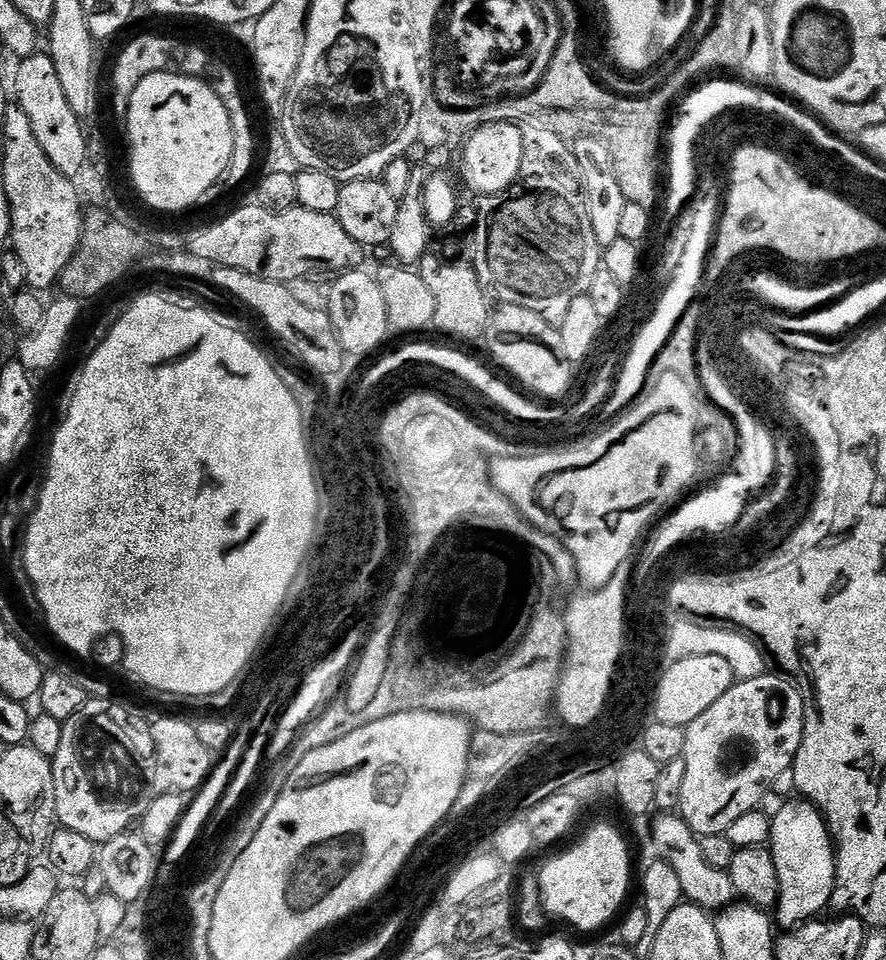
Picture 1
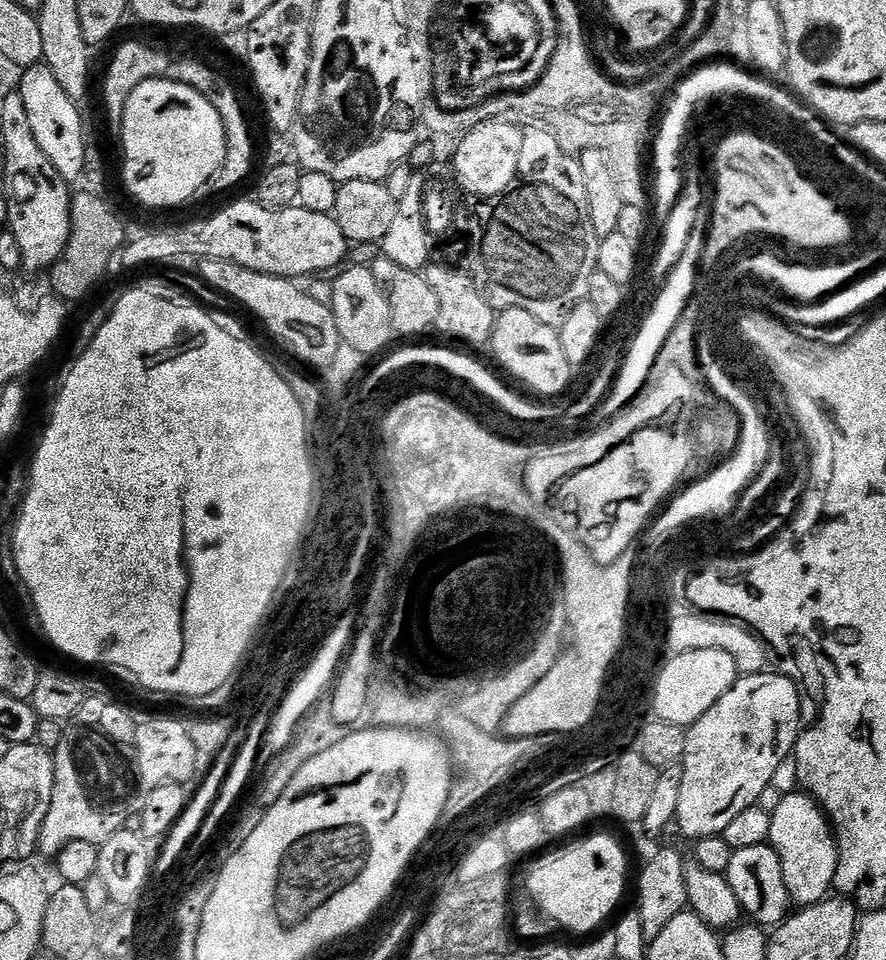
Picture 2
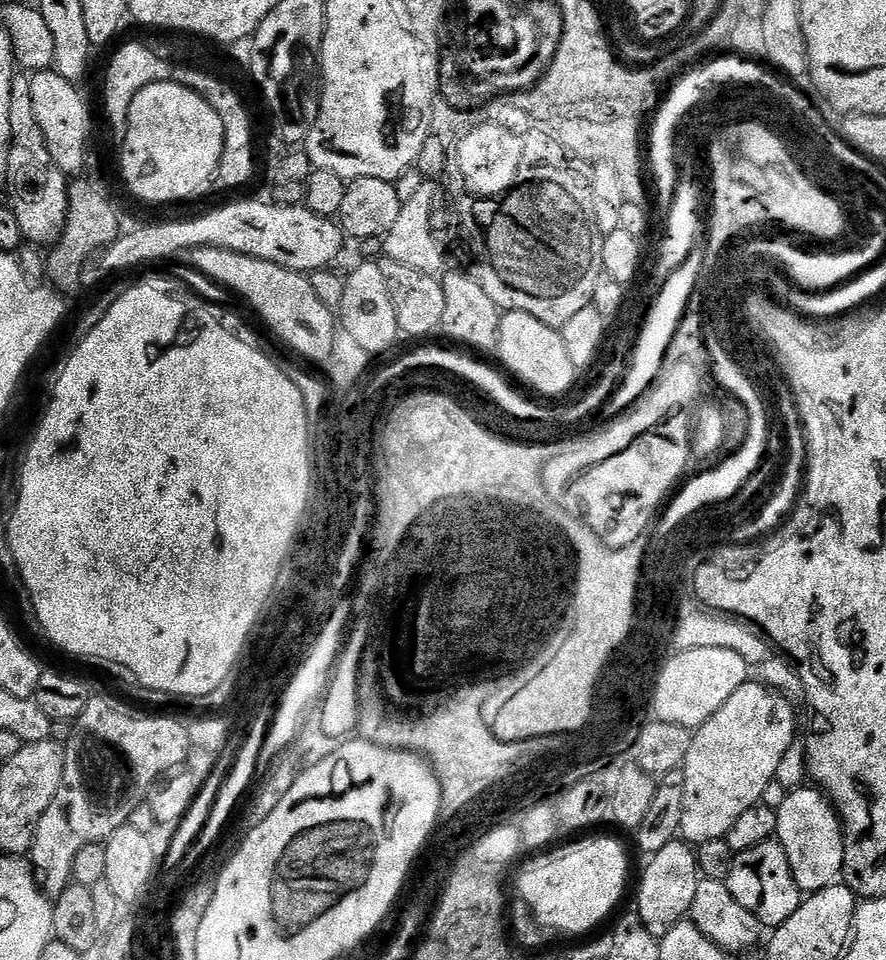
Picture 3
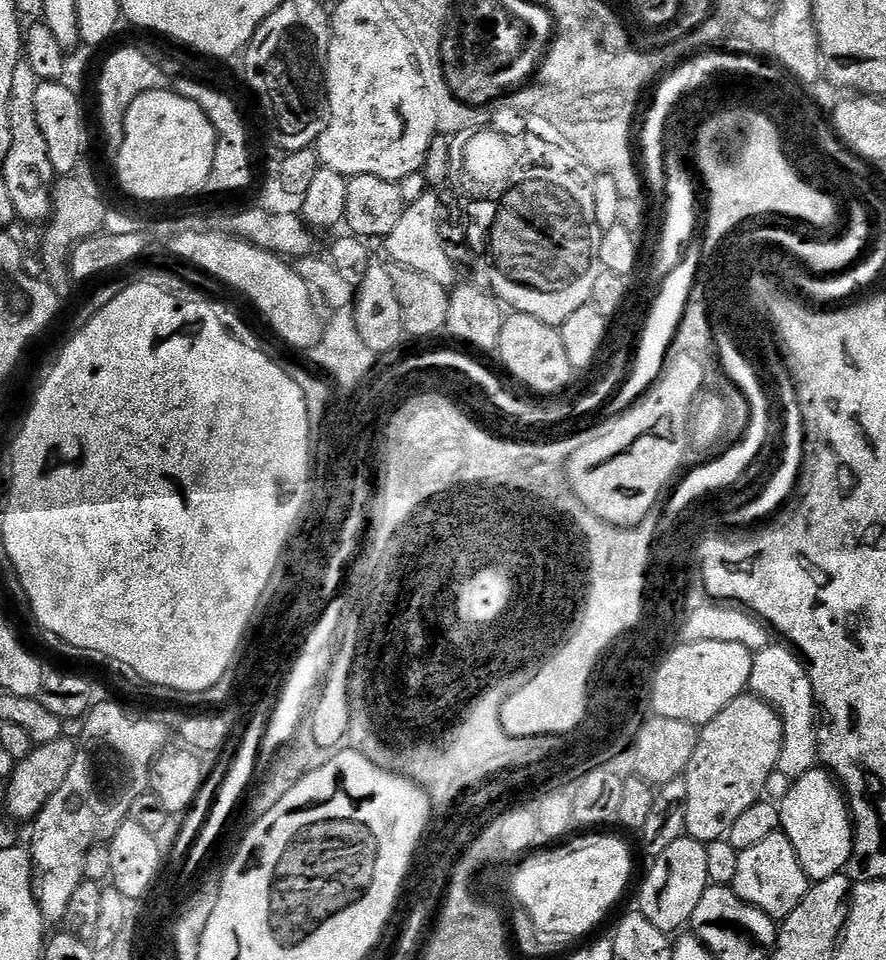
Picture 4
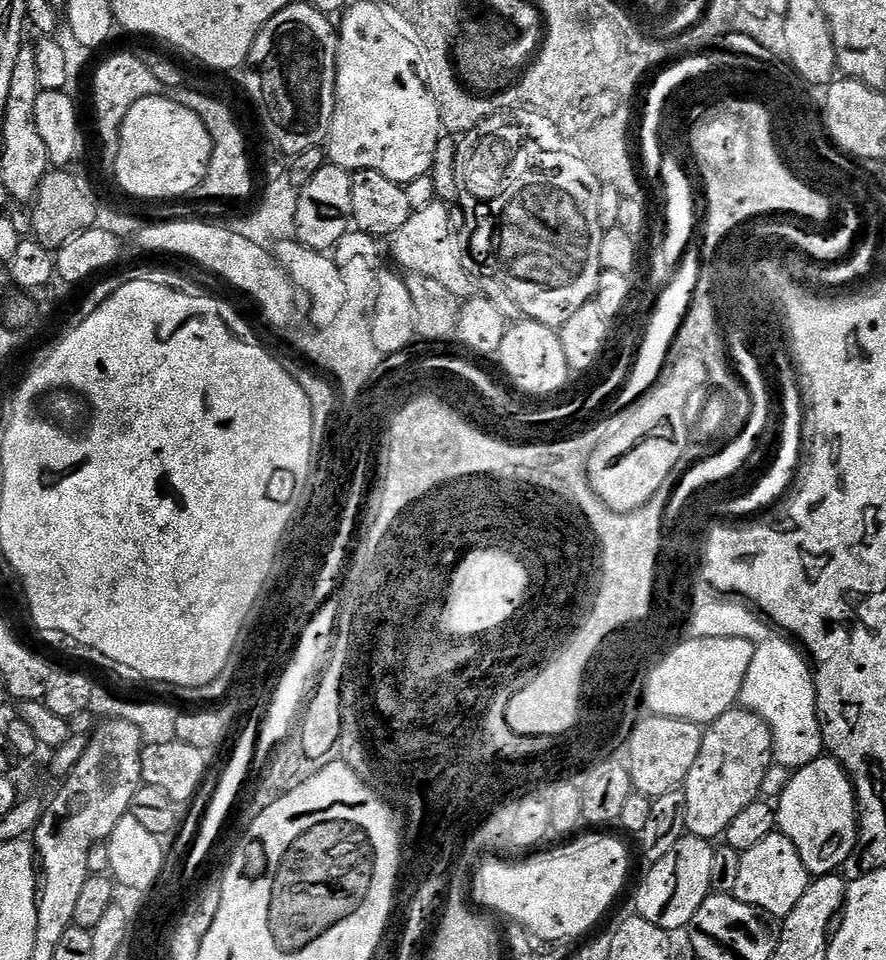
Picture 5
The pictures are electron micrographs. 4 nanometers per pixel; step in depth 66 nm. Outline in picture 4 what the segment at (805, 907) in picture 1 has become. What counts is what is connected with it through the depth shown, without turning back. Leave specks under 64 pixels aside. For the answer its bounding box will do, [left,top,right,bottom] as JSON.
[779,770,854,881]

